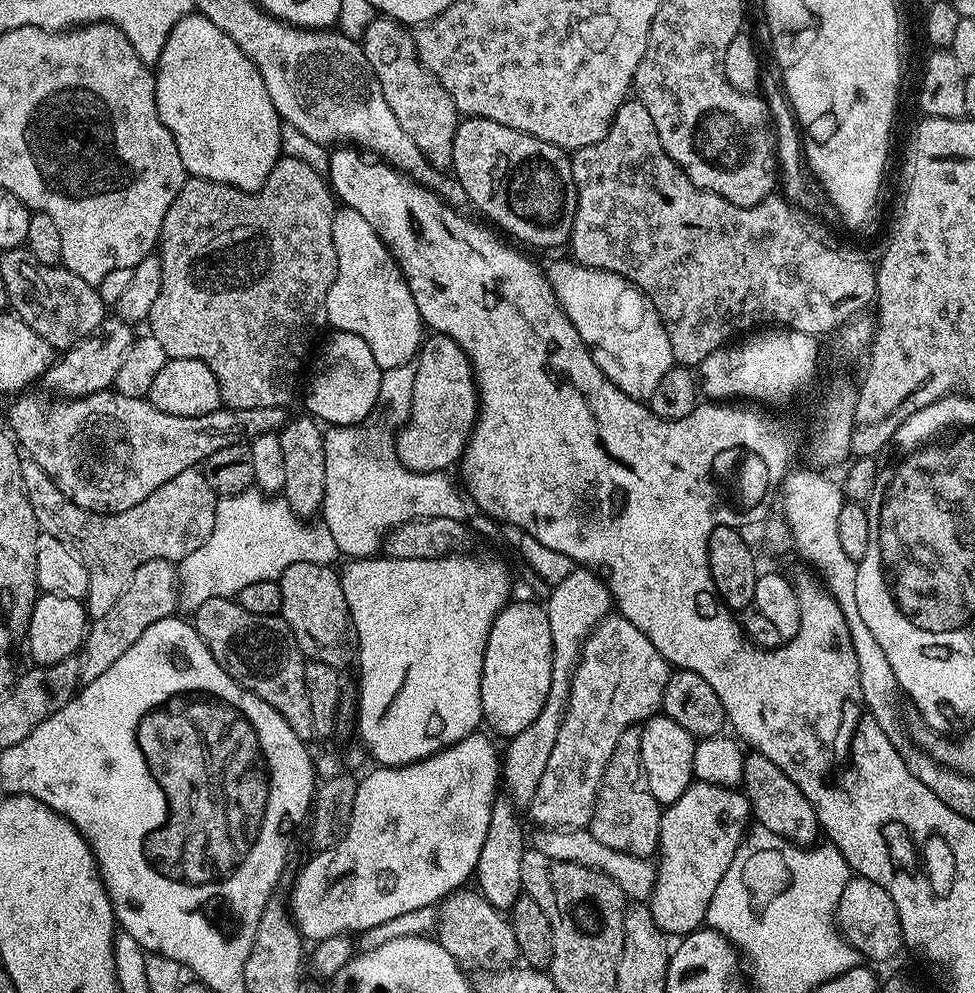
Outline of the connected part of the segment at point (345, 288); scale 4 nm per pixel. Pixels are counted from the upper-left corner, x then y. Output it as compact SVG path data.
M341 207L334 218L332 233L338 254L338 274L326 294L328 324L335 331L358 334L370 346L370 354L374 354L374 362L382 370L411 365L422 343L422 321L418 306L414 306L414 294L396 259L358 210Z

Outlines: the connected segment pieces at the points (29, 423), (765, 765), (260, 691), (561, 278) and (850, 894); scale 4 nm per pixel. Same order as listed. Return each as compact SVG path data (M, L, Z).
M109 390L95 392L89 396L68 398L56 402L53 408L43 408L34 397L24 394L12 408L11 435L17 445L38 466L46 470L46 474L80 508L88 512L111 514L130 510L138 506L162 482L170 482L174 474L182 474L182 470L203 465L210 454L222 450L226 446L243 444L257 440L262 434L279 433L290 419L289 409L278 406L258 406L257 408L226 408L221 406L210 414L201 416L179 416L166 414L158 410L146 398L126 398L126 394Z
M748 754L744 758L744 779L742 791L748 798L748 806L756 824L766 826L766 830L774 830L784 840L790 840L801 846L812 846L817 843L816 836L821 835L820 823L811 802L798 790L770 758L759 754Z
M223 596L210 598L202 602L202 606L198 606L198 610L194 613L194 627L202 642L206 642L210 654L214 654L218 666L222 666L222 670L226 670L230 678L234 678L243 688L262 698L262 702L278 710L278 714L286 718L290 730L294 730L294 734L298 734L300 740L308 742L316 736L314 713L310 711L310 697L306 695L304 681L306 657L296 644L294 634L287 622L280 616L250 614L250 610L242 610L242 606L236 603L235 599Z
M560 260L557 264L547 265L546 275L554 294L560 303L560 309L568 315L570 322L578 330L582 342L586 342L592 349L592 357L597 366L630 398L646 402L658 390L658 384L666 378L666 370L674 367L671 352L671 342L664 322L658 310L642 289L632 284L626 276L619 276L617 272L607 272L601 268L588 268L585 264L578 264Z
M853 875L842 890L838 927L845 940L860 953L861 957L872 960L888 960L902 948L904 935L900 929L900 918L890 894L882 890L865 876Z

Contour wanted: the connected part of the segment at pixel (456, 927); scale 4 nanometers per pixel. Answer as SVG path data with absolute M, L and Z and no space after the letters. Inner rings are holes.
M457 890L440 901L440 921L436 924L435 932L440 944L464 966L484 966L486 962L494 962L498 966L513 963L519 957L519 952L509 919L499 909L490 906L479 891L468 891Z

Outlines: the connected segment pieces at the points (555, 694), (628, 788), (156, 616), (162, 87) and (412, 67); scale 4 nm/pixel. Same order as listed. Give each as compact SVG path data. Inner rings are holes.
M576 566L564 582L559 582L548 593L546 607L550 618L550 638L552 639L552 677L550 678L550 694L546 694L544 708L517 736L507 741L508 749L502 752L502 788L507 799L517 809L527 809L531 805L534 794L538 790L538 782L542 782L542 774L546 774L546 762L550 762L550 750L554 750L554 742L558 738L558 730L568 710L568 687L572 685L572 677L576 662L580 659L580 649L593 628L609 615L613 607L608 595L607 583L595 571L583 566Z
M627 728L622 738L618 738L614 754L610 754L610 762L606 762L602 782L596 791L591 834L598 842L602 842L602 846L610 846L610 850L615 852L652 858L657 855L660 843L661 815L662 806L656 801L654 794L650 794L650 786L646 783L640 728Z
M151 560L138 570L134 570L134 578L126 586L122 598L102 614L102 618L92 620L84 638L84 647L79 653L80 661L80 684L86 685L94 682L94 678L106 674L142 634L154 622L162 622L162 618L173 615L178 608L178 572L171 560Z
M189 14L181 18L170 30L170 34L164 43L164 49L160 59L154 65L154 75L156 77L156 105L158 114L162 122L172 131L174 142L178 146L178 154L182 154L182 166L189 177L201 180L213 180L219 184L229 184L235 188L240 188L243 192L256 192L268 181L268 175L274 170L276 161L280 159L280 141L282 139L282 119L274 108L270 96L263 82L263 76L259 73L254 61L245 54L231 38L222 31L214 22L201 14Z
M375 18L364 34L362 45L398 125L410 134L429 163L447 169L452 163L456 126L462 117L436 75L420 63L413 33L396 20Z

